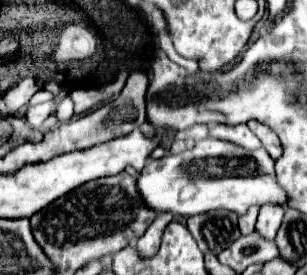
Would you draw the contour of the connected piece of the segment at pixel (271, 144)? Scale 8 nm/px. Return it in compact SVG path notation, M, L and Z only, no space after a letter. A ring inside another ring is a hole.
M251 120L251 122L249 122L249 128L251 128L253 134L261 140L261 144L263 144L263 148L269 152L269 156L271 156L273 160L277 160L277 158L281 156L281 152L283 152L277 134L275 134L269 126L265 126L265 124L257 122L257 120Z

